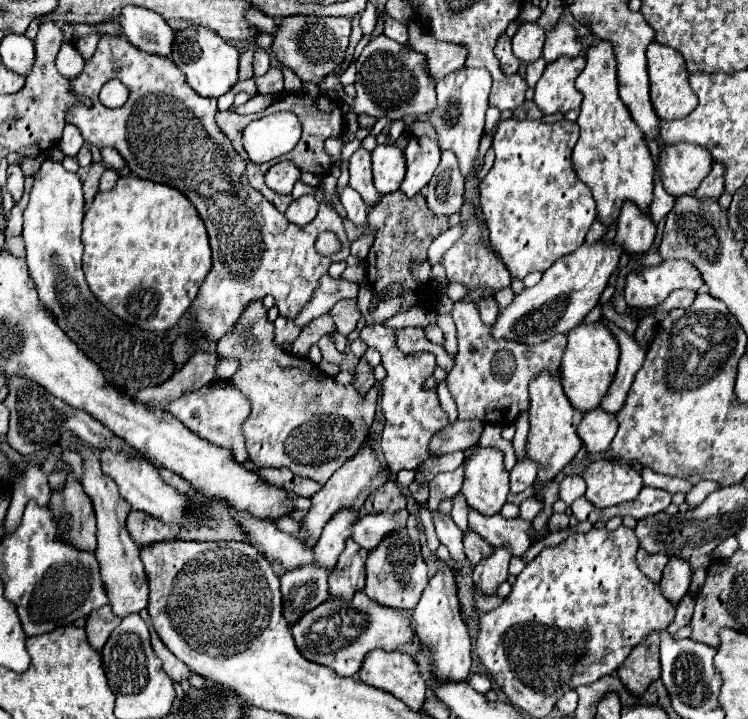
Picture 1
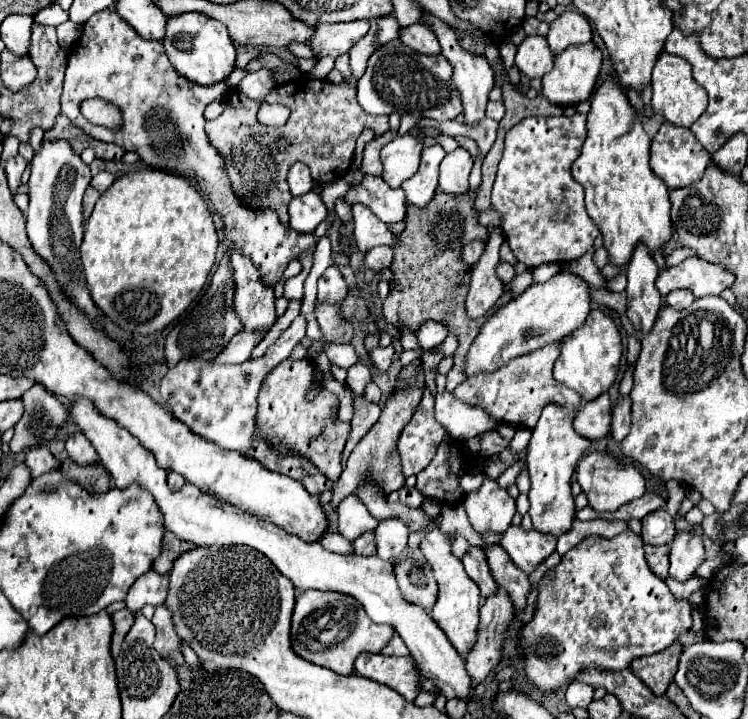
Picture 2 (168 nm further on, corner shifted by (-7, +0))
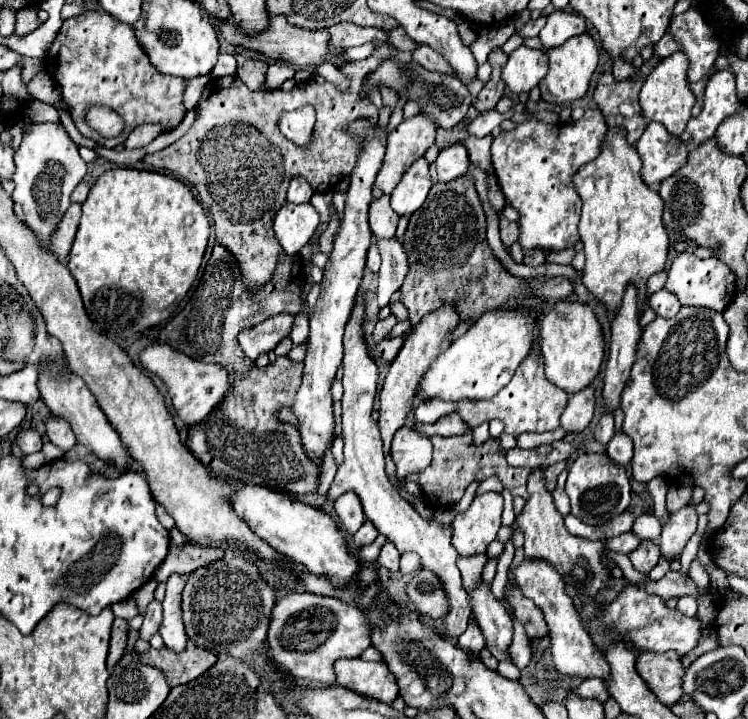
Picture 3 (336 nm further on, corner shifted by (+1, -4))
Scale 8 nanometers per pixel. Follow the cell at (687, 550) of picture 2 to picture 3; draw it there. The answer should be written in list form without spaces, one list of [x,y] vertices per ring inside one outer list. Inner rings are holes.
[[[692,502],[686,504],[684,508],[680,508],[678,512],[672,512],[668,516],[666,524],[662,526],[660,552],[666,558],[680,556],[682,548],[686,546],[690,536],[696,532],[696,522],[698,522],[698,514],[696,514]]]

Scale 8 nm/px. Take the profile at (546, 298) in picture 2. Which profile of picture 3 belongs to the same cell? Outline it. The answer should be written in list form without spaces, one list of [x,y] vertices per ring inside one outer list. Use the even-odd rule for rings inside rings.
[[[494,310],[482,314],[476,324],[456,338],[426,370],[420,380],[416,396],[422,400],[448,400],[458,402],[464,398],[492,398],[500,388],[510,382],[514,370],[520,362],[530,354],[534,328],[530,328],[530,320],[522,320],[518,312]]]

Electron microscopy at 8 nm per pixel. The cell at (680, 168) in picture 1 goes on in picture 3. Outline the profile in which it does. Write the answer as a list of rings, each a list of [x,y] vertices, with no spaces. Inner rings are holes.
[[[658,122],[646,126],[642,136],[636,140],[636,150],[642,158],[640,174],[646,184],[672,176],[682,164],[686,164],[688,156],[688,146],[680,138],[670,136],[670,132]]]

